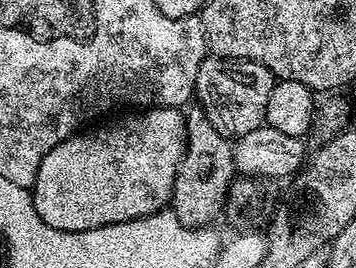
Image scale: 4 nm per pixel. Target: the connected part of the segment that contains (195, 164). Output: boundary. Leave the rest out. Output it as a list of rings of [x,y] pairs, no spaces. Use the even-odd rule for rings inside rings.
[[[195,106],[190,111],[186,113],[187,148],[175,175],[170,207],[185,226],[202,229],[215,222],[211,220],[217,219],[224,211],[237,169],[232,141],[213,130],[213,122],[205,118],[202,108]]]

